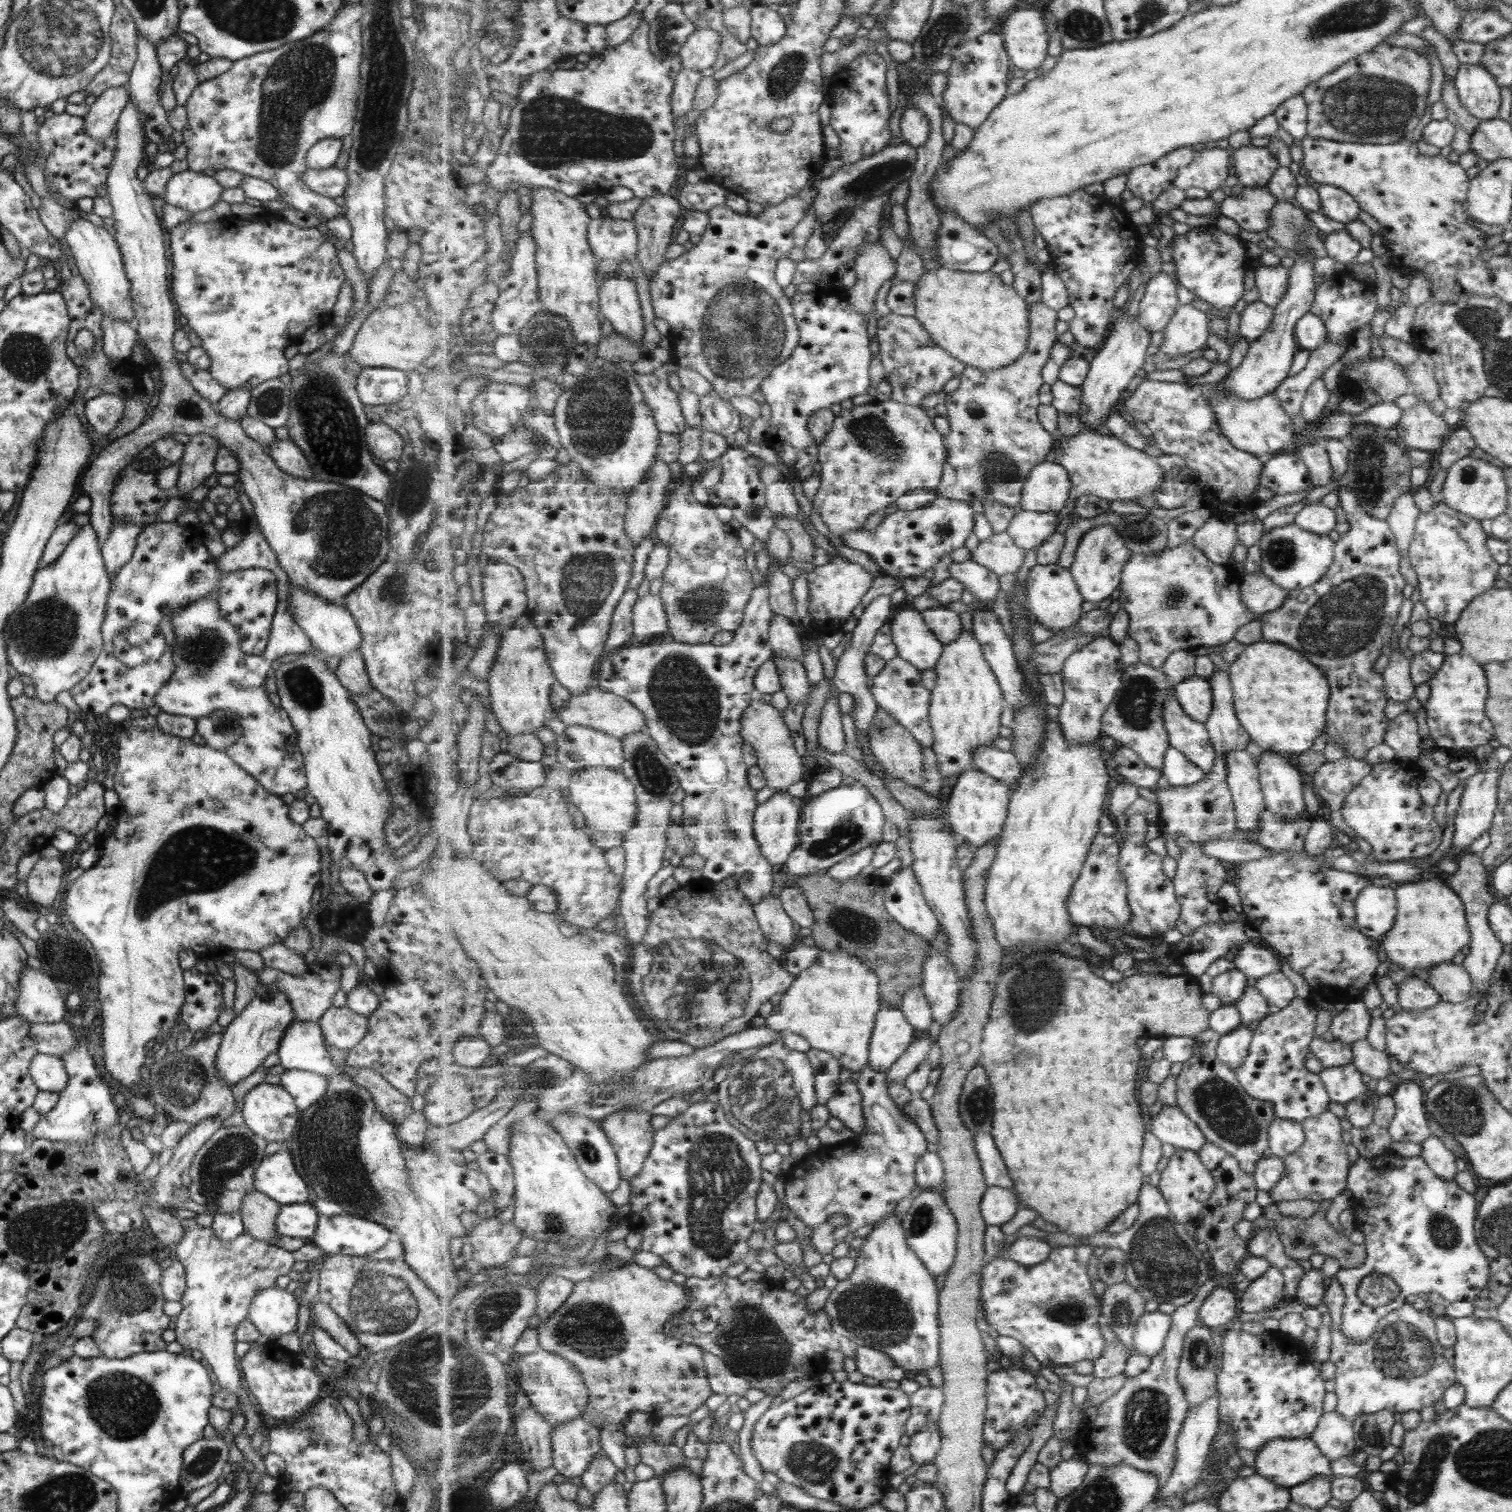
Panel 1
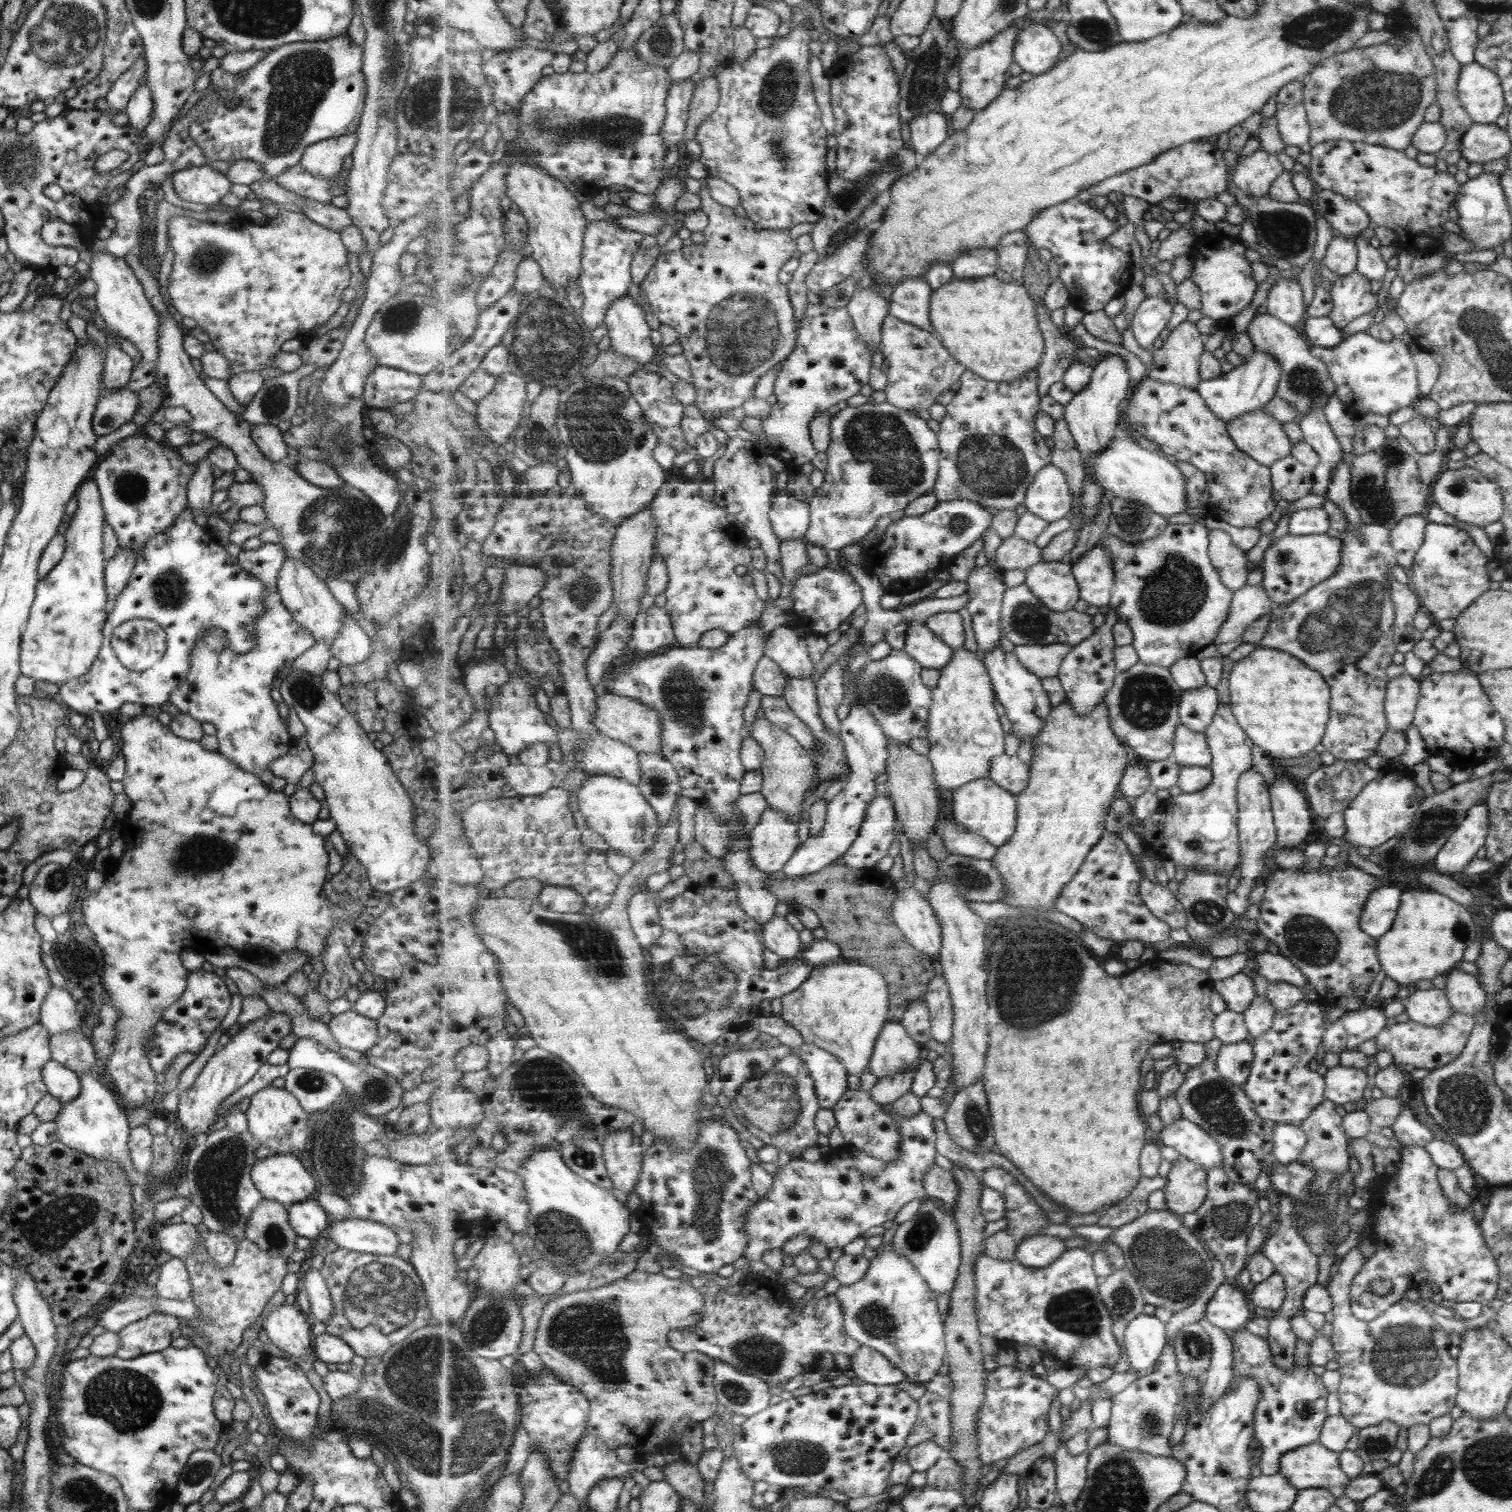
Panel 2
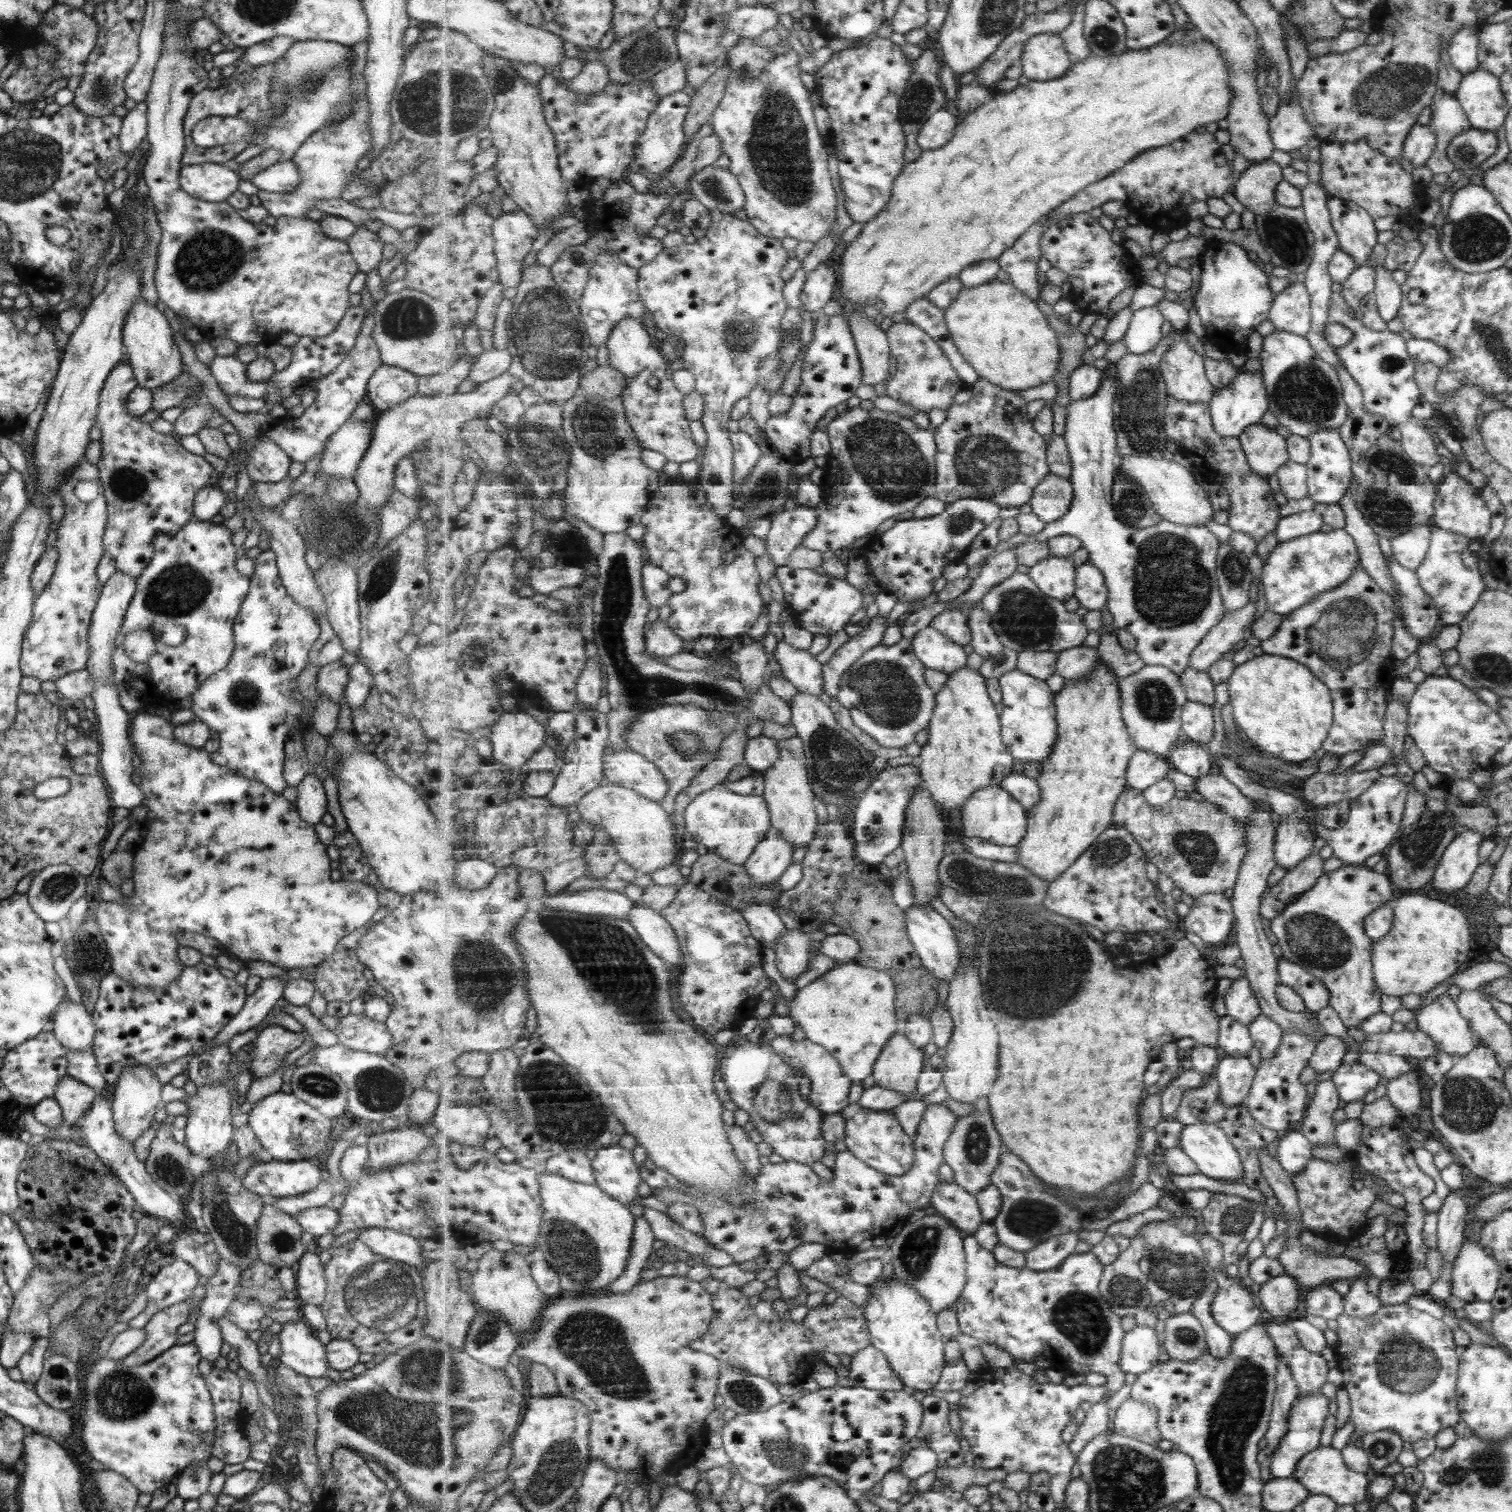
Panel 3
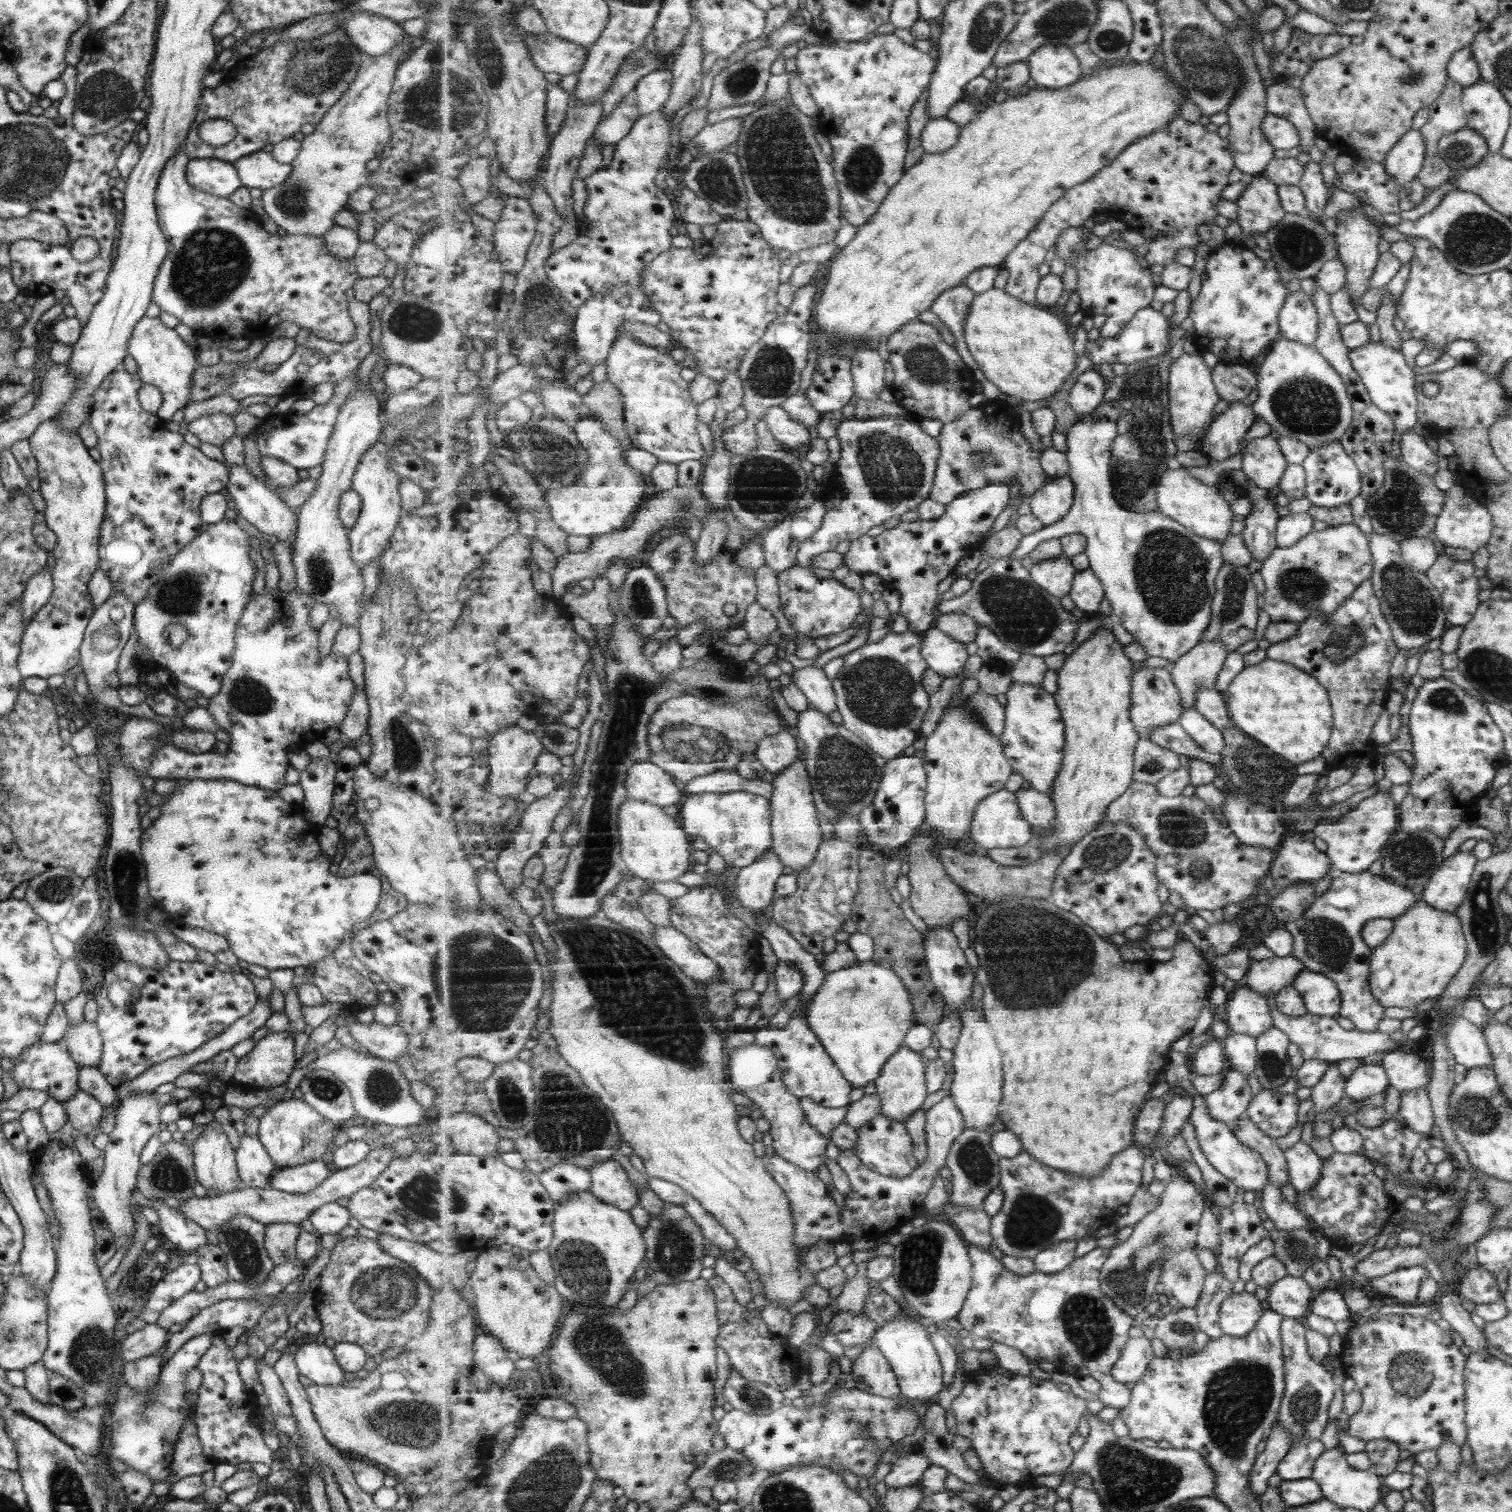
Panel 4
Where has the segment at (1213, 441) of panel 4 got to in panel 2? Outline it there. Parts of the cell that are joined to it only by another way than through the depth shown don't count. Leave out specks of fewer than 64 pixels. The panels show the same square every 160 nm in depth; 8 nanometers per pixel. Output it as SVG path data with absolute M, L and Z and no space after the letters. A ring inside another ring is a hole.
M1253 351L1250 357L1229 372L1214 378L1203 380L1197 391L1206 400L1206 405L1226 423L1242 416L1250 410L1263 409L1277 393L1278 378L1281 376L1280 364L1269 353Z

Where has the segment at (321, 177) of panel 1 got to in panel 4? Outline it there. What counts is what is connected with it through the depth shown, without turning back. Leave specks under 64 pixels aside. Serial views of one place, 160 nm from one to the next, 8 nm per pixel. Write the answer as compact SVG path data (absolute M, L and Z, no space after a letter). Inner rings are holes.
M256 151L239 158L232 164L241 187L257 188L261 191L279 186L291 173L291 166L273 160L267 152Z

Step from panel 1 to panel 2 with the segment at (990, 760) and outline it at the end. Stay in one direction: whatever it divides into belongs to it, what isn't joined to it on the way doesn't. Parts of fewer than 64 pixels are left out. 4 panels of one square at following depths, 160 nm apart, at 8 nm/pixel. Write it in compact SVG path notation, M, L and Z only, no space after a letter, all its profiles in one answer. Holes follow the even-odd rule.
M1002 754L991 761L990 777L1014 795L1022 793L1030 781L1030 766L1017 755Z

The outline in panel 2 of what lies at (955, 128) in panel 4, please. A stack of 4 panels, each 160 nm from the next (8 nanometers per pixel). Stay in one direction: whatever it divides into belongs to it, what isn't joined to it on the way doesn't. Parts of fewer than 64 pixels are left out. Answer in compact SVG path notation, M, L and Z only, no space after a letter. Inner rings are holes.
M943 113L923 114L909 124L913 150L925 158L929 157L953 133L951 118Z

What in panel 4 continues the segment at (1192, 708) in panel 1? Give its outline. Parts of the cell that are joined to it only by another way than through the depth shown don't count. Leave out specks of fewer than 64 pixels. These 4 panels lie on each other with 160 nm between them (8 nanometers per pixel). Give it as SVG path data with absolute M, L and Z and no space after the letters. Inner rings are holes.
M1196 708L1184 710L1178 722L1203 750L1222 754L1226 745L1225 736Z

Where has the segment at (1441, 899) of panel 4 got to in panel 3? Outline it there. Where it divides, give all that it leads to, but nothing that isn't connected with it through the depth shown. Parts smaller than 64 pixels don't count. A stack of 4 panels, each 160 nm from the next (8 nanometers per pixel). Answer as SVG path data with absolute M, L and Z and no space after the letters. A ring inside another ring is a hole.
M1466 829L1450 840L1432 875L1432 887L1439 894L1449 896L1464 888L1481 864L1478 846L1482 839L1478 832Z

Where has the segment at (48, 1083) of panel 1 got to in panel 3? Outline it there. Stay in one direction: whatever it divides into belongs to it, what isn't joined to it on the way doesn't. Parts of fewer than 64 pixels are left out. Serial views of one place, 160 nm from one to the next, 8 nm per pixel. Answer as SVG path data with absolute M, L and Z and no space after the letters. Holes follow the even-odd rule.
M63 1074L63 1078L59 1078L59 1082L55 1086L55 1094L52 1098L61 1110L64 1124L73 1125L85 1116L83 1112L87 1108L91 1108L89 1104L95 1100L95 1096L96 1093L92 1088Z

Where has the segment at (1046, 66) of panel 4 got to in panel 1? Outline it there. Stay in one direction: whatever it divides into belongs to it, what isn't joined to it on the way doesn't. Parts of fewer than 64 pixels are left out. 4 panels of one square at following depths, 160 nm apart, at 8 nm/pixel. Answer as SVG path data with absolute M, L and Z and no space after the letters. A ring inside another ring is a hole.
M1025 5L1010 12L1002 21L1002 35L1013 67L1035 70L1050 55L1050 36L1041 18L1040 7Z

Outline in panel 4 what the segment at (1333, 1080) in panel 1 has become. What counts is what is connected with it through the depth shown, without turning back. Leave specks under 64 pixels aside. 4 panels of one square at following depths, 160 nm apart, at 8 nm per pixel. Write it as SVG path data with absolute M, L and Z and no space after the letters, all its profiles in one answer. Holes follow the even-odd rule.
M1378 1064L1359 1065L1347 1076L1344 1082L1344 1097L1354 1101L1369 1099L1383 1093L1388 1084L1383 1067Z

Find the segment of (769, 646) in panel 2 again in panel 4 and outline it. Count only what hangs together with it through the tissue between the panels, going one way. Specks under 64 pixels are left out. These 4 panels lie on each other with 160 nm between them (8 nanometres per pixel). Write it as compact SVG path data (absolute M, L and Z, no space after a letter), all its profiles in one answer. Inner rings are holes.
M811 665L796 670L793 673L792 682L805 693L816 709L823 711L826 715L838 710L837 693L832 680L825 676L822 668Z

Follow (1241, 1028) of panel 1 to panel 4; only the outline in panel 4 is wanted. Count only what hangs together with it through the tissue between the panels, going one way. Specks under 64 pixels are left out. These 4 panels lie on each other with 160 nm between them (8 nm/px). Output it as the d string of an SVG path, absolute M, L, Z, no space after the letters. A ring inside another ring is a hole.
M1229 1066L1225 1074L1223 1088L1207 1095L1206 1102L1211 1118L1230 1126L1231 1122L1245 1115L1245 1110L1251 1101L1251 1090L1246 1076L1241 1076L1237 1070Z

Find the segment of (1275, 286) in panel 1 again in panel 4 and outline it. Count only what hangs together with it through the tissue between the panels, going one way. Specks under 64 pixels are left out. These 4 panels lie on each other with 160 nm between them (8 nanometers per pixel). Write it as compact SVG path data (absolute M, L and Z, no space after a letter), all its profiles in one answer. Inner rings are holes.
M1299 290L1285 298L1279 310L1278 329L1282 338L1314 346L1317 336L1317 315L1309 295Z

